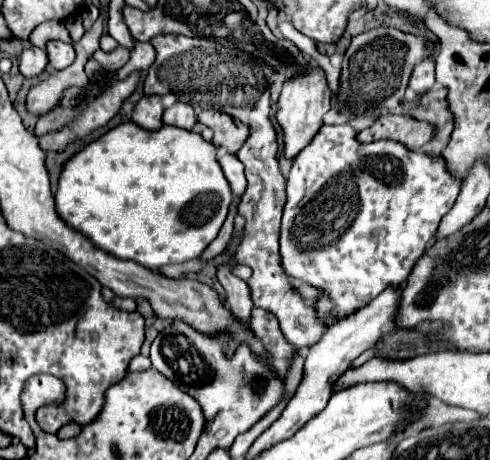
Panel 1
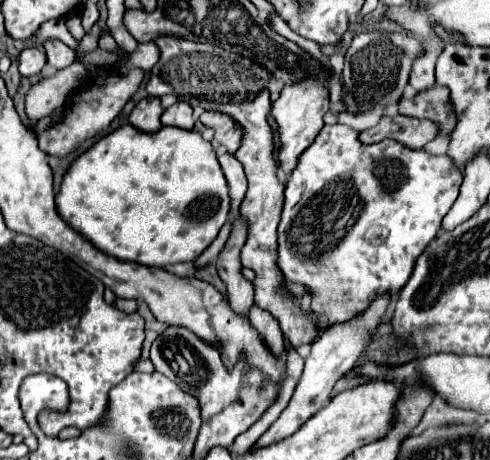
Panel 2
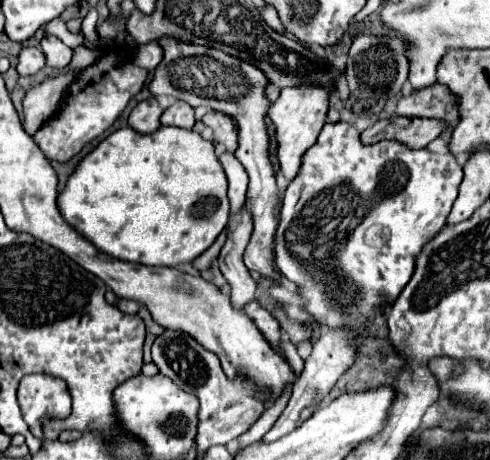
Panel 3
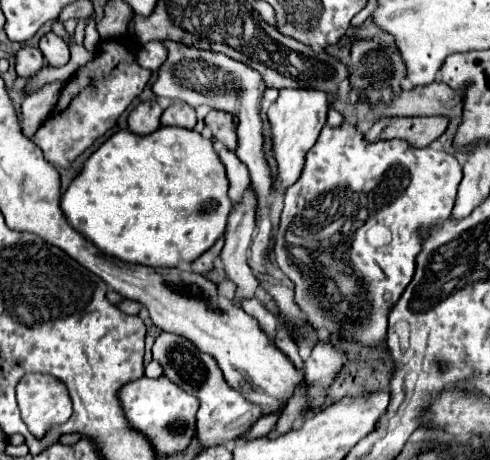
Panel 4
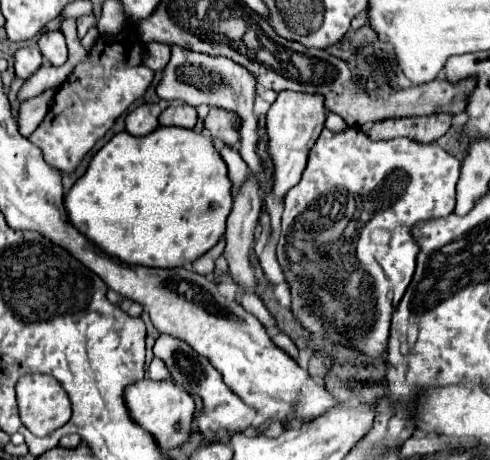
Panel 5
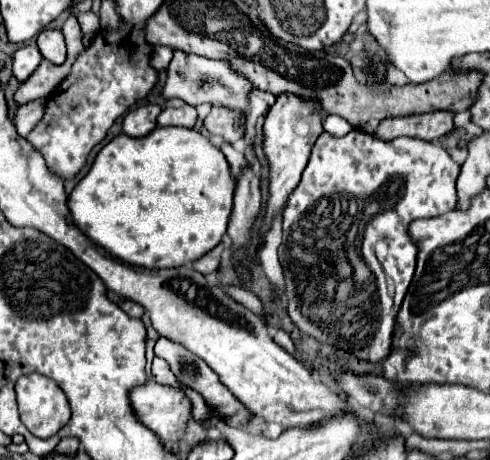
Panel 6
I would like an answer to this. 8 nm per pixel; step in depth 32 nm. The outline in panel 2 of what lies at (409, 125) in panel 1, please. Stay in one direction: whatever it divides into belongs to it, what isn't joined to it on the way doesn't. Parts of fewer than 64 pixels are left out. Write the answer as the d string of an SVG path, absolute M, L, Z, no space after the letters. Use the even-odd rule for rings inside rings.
M396 114L396 116L382 116L376 126L360 132L358 140L364 144L372 144L384 138L392 138L412 150L420 150L426 142L436 138L436 134L438 134L436 124L428 120L418 120L418 118Z

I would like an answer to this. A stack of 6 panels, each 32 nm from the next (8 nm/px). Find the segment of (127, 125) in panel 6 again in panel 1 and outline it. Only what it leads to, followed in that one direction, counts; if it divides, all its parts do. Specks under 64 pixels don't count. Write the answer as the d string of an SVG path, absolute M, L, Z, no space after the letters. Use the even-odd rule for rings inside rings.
M158 94L142 96L134 108L132 122L136 122L146 130L158 130L162 126L162 114L164 114L164 106Z

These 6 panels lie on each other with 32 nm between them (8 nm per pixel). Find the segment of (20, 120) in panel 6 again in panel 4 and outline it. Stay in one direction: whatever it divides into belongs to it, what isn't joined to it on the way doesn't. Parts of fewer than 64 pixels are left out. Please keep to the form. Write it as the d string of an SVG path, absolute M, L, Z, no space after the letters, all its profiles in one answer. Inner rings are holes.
M68 80L62 82L48 82L44 86L40 86L38 90L26 94L26 98L22 100L22 132L26 136L32 136L36 132L36 128L40 128L40 124L52 114L52 110L56 108L56 102L60 98L60 92L64 90L64 86L68 84Z

